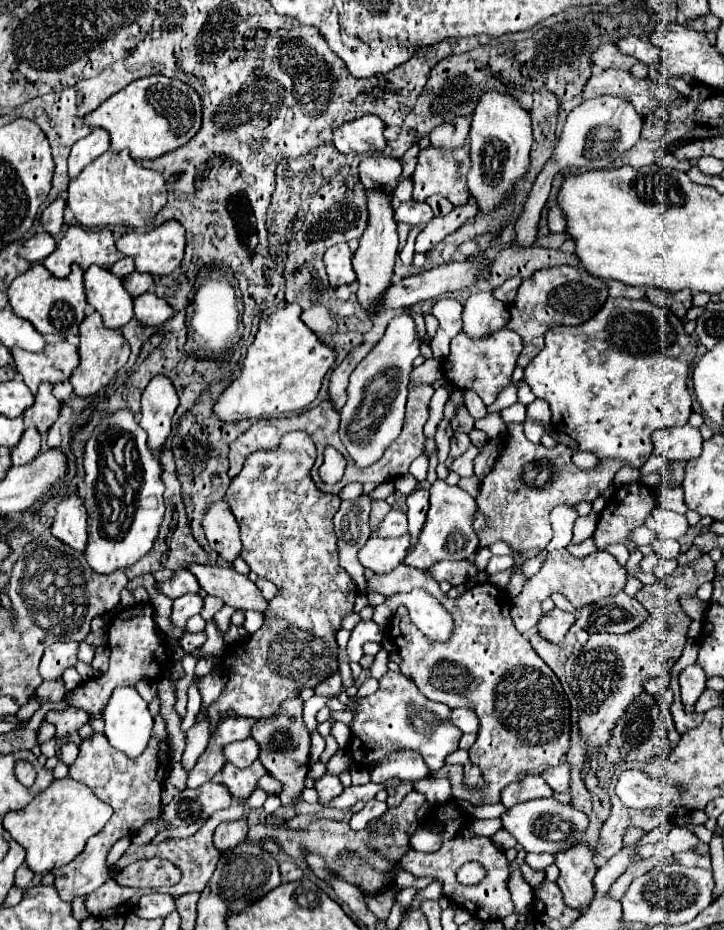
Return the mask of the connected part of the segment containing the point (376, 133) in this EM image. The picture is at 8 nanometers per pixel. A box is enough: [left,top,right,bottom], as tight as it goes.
[333,115,387,155]

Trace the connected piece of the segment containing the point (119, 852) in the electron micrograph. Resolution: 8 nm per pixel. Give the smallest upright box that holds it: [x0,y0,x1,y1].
[107,837,131,864]

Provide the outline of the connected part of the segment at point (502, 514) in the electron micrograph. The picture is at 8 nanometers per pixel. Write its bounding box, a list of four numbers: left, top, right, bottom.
[477,423,625,551]

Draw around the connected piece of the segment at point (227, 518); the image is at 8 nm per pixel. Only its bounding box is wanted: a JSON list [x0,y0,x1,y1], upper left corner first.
[203,501,241,563]

